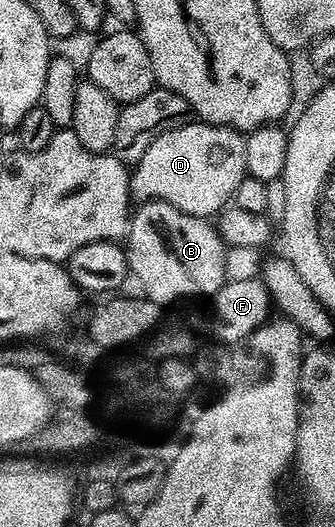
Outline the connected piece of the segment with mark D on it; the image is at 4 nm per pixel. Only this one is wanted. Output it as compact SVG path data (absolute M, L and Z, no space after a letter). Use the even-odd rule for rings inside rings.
M190 120L185 126L163 132L132 167L129 176L132 201L166 202L206 220L220 215L232 203L235 188L247 177L245 140L242 131L200 120Z

